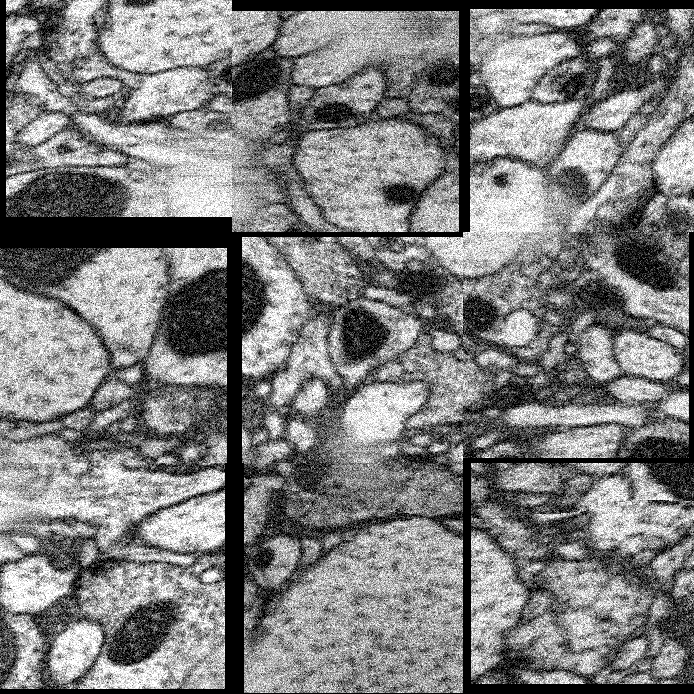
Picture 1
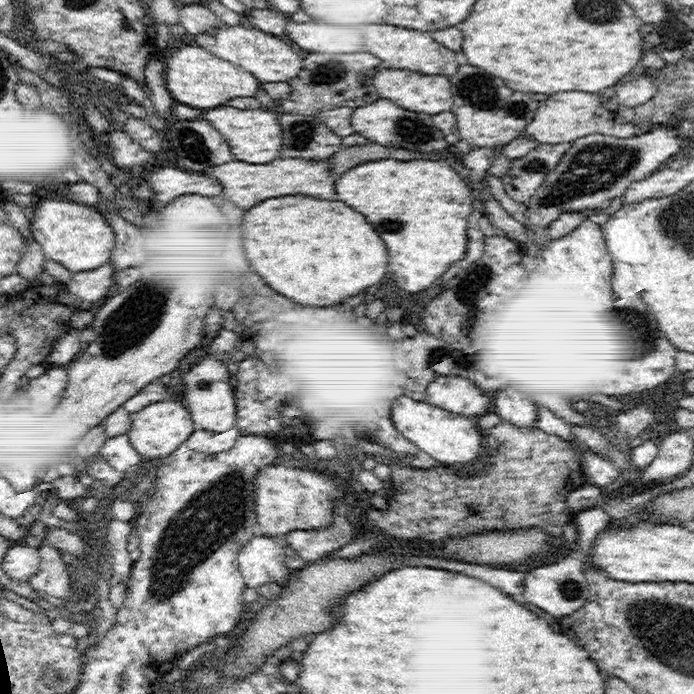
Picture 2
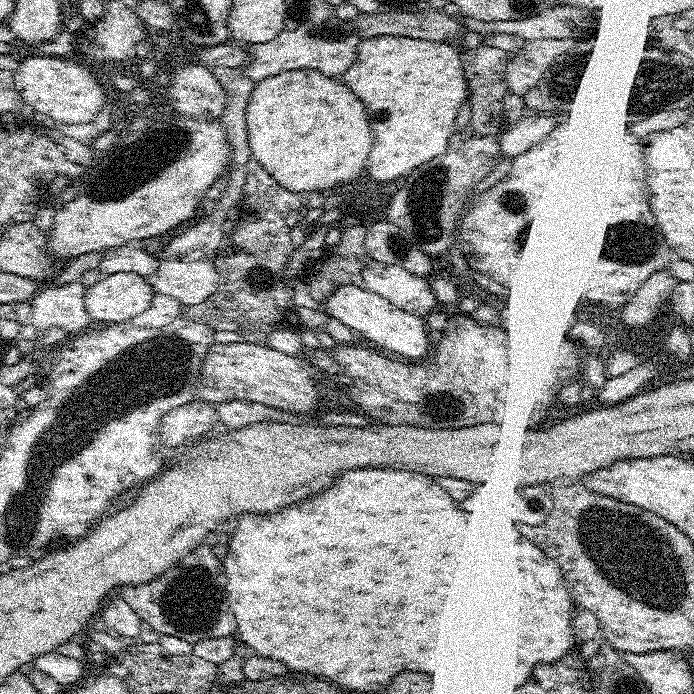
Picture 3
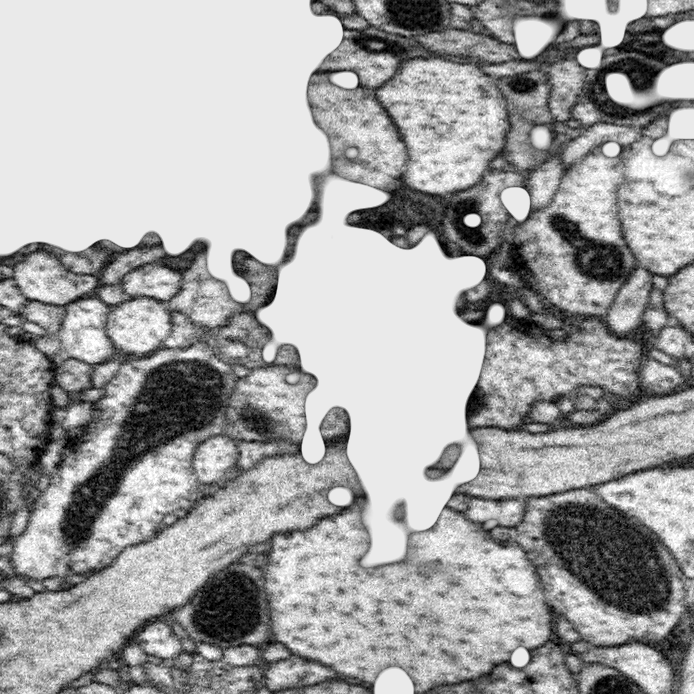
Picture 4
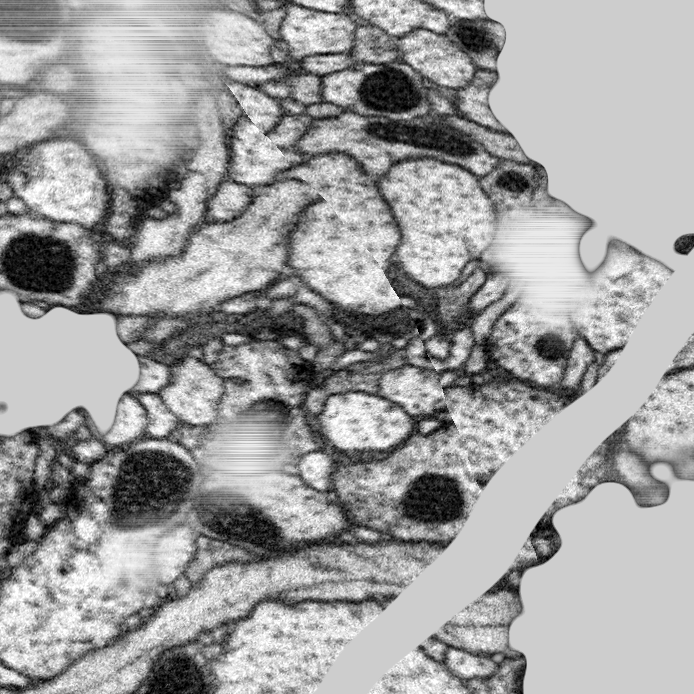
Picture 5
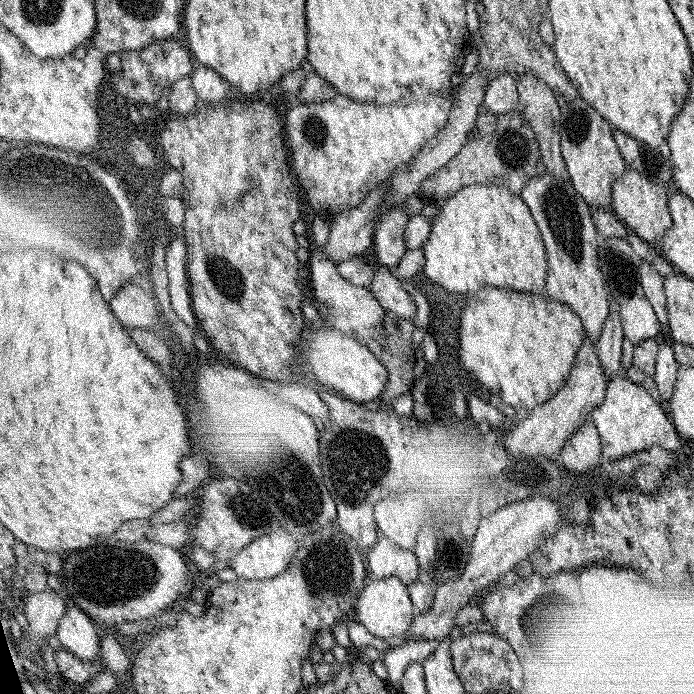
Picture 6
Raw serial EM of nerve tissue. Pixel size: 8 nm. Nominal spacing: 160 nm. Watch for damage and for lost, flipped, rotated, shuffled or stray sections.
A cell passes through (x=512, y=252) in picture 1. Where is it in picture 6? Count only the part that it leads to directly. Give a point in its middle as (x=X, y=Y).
(x=522, y=348)

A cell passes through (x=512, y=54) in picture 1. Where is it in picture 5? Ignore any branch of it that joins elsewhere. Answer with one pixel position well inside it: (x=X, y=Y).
(x=262, y=150)

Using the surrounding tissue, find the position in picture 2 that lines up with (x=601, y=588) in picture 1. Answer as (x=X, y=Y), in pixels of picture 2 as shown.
(x=223, y=668)

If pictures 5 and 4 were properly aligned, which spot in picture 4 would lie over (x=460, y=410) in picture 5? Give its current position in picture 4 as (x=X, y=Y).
(x=506, y=341)

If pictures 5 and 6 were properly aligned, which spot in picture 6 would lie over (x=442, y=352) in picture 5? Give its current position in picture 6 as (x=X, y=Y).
(x=337, y=267)

